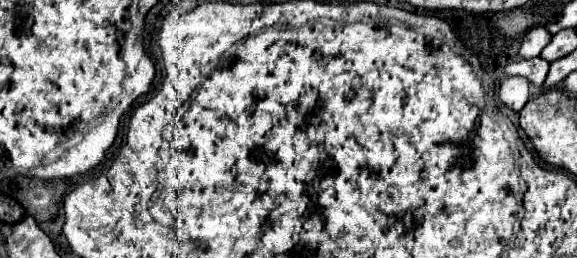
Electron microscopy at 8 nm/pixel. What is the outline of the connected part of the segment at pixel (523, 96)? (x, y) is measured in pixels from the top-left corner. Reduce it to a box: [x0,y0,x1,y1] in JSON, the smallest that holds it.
[498,77,530,113]

